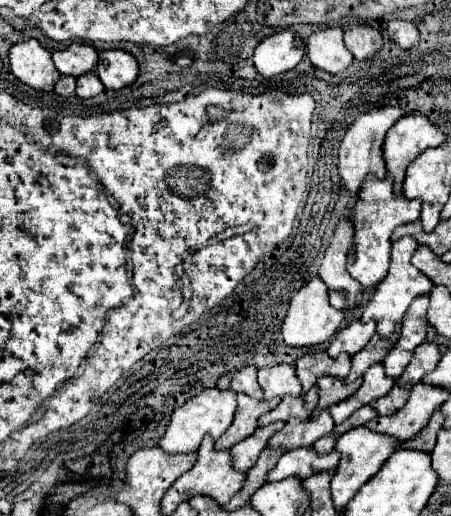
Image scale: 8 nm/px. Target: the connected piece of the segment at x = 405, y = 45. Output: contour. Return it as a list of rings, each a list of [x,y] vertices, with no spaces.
[[[402,19],[388,21],[388,35],[402,49],[410,49],[410,47],[414,47],[418,43],[418,29],[410,21],[402,21]]]

